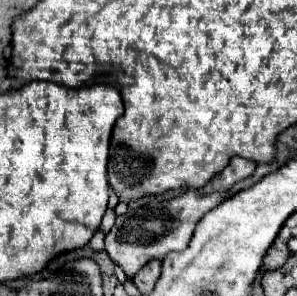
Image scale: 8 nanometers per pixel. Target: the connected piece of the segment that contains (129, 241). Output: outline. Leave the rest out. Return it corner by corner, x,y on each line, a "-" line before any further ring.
188,189
186,193
170,199
150,199
142,197
138,201
132,201
128,207
128,213
118,215
114,227
106,235
106,253
114,263
118,263
124,273
132,279
140,267
150,259
164,259
170,251
184,251
190,243
190,237
194,233
196,221
206,215
210,209
218,207
224,199
230,197
230,191
224,193
200,193
196,189

